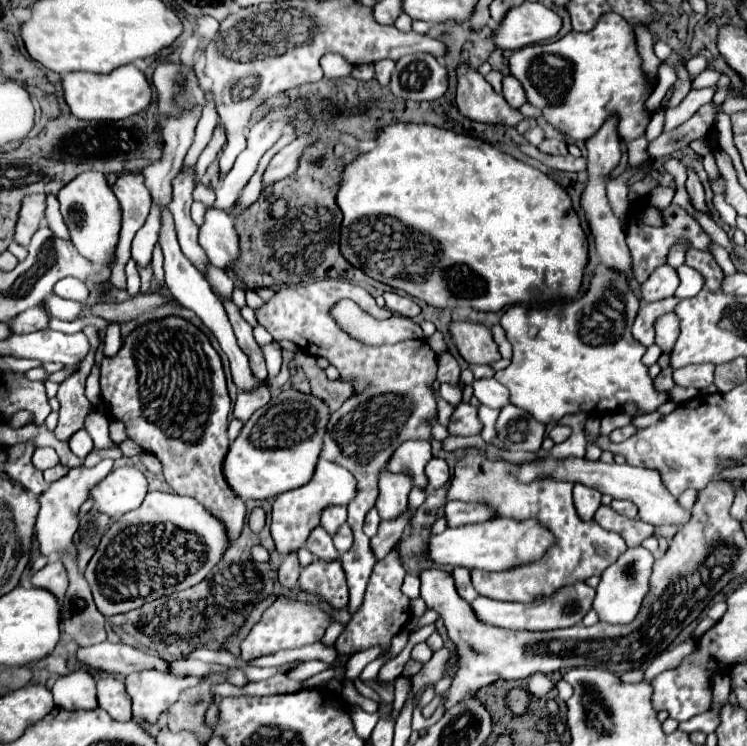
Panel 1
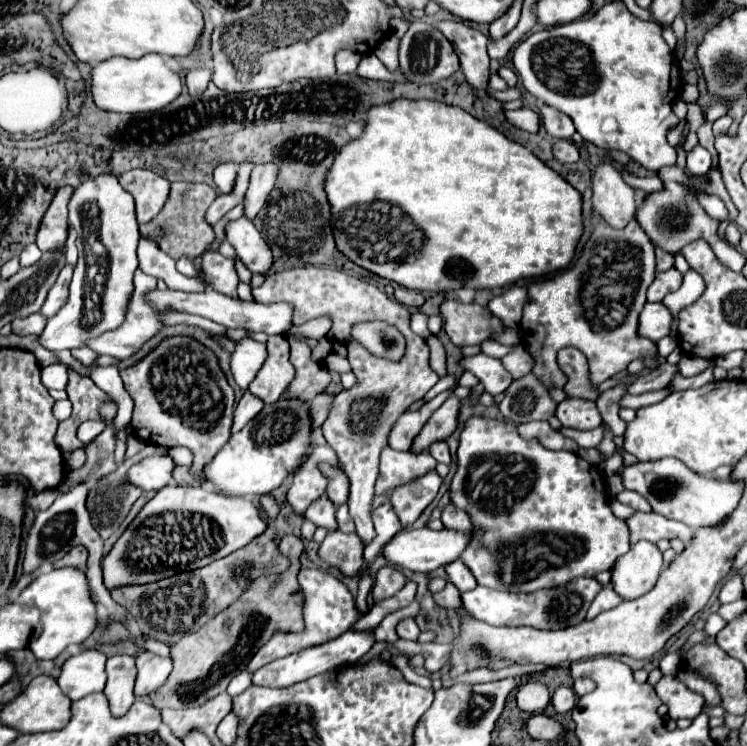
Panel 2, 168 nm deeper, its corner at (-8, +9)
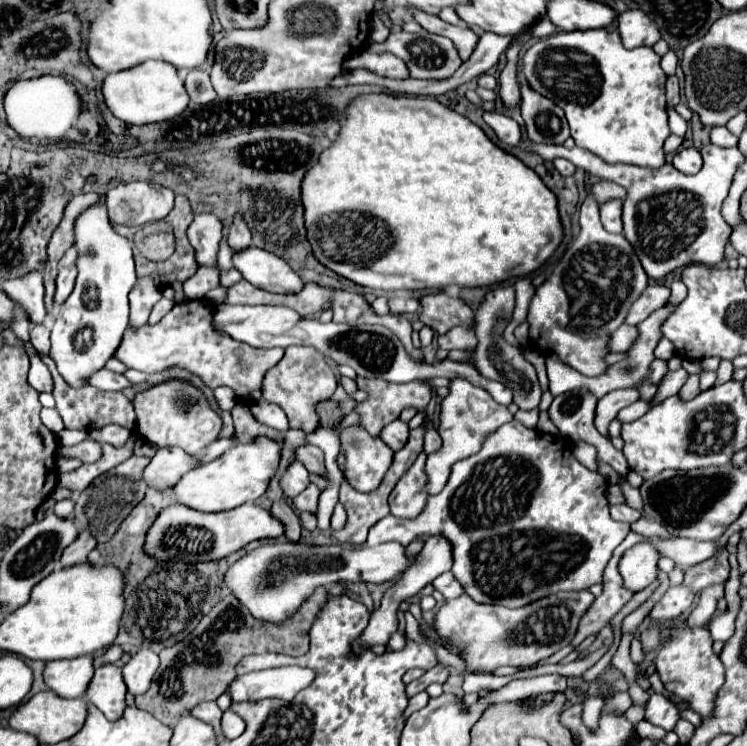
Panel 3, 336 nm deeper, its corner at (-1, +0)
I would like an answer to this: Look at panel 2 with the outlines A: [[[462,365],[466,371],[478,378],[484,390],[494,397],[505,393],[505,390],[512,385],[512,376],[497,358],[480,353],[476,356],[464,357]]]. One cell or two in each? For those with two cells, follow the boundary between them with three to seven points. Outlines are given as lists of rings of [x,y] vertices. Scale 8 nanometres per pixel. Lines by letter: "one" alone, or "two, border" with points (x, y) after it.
A: one

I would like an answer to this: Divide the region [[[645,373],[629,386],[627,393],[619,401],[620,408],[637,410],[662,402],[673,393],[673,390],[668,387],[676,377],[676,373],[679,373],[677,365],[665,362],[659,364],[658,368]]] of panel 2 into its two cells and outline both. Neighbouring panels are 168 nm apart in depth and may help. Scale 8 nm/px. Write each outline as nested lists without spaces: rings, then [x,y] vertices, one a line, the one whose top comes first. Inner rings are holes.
[[[668,362],[658,365],[658,368],[645,372],[644,376],[638,378],[634,384],[631,384],[628,393],[632,395],[640,395],[653,390],[658,391],[669,387],[670,383],[679,373],[677,365]]]
[[[663,388],[658,391],[651,391],[644,394],[632,395],[628,392],[623,395],[621,401],[619,401],[620,408],[631,408],[634,410],[640,409],[641,407],[649,406],[652,404],[656,404],[665,400],[667,396],[671,395],[673,390],[667,388]]]

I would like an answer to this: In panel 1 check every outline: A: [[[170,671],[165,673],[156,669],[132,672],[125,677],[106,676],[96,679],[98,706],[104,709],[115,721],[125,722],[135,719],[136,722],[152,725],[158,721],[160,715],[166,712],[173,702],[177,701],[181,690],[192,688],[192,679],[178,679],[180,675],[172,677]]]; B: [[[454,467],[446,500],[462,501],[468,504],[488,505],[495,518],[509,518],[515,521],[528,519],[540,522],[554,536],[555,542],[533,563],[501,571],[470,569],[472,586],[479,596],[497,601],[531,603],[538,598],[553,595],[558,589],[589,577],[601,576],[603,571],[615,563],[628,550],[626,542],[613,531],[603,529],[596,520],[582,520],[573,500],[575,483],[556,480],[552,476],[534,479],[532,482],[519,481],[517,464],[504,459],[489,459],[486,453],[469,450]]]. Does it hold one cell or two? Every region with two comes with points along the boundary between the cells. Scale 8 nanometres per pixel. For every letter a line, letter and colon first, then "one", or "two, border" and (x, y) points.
A: two, border (124, 677), (124, 687), (130, 698), (130, 708), (133, 717)
B: one

